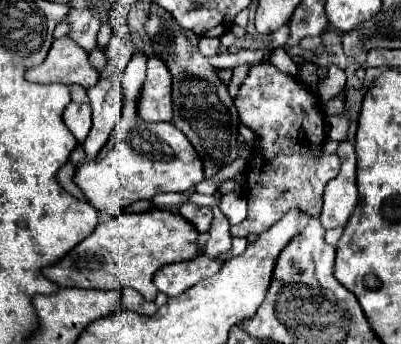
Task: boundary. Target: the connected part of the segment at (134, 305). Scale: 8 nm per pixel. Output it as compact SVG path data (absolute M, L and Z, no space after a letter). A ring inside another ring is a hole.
M124 288L120 302L118 302L118 310L132 310L134 314L144 314L144 316L152 316L156 314L156 306L154 302L144 302L144 298L140 298L140 294L132 288Z

